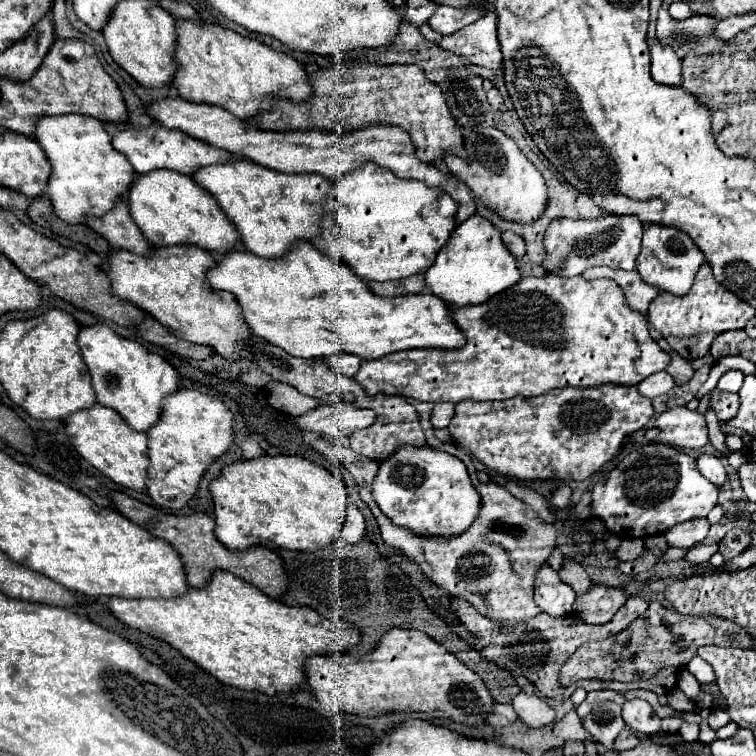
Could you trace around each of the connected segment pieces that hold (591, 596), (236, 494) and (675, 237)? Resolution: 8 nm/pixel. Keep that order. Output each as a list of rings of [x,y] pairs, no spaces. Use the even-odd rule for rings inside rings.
[[[597,584],[591,586],[587,594],[575,600],[573,610],[587,624],[605,624],[615,616],[615,612],[625,604],[625,600],[627,594],[621,592],[619,588]]]
[[[259,456],[253,460],[237,460],[223,466],[221,474],[209,484],[215,504],[215,536],[231,550],[273,544],[285,550],[315,552],[333,542],[345,520],[347,490],[341,480],[331,476],[301,456]]]
[[[649,224],[645,228],[641,254],[637,258],[637,272],[647,284],[659,290],[667,290],[671,294],[683,296],[689,292],[693,278],[703,262],[705,262],[703,252],[693,244],[687,232],[681,232],[679,228],[673,228],[673,226],[661,226],[661,224]]]

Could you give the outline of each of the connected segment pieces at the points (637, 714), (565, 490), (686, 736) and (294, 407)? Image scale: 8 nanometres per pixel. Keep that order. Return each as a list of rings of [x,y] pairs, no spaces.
[[[639,698],[627,700],[623,704],[623,720],[625,720],[629,730],[633,730],[641,736],[643,734],[651,736],[651,734],[657,734],[661,730],[661,720],[653,712],[653,708],[647,700],[639,700]]]
[[[567,484],[558,487],[557,492],[551,496],[551,506],[553,506],[553,510],[557,512],[557,510],[567,508],[569,498],[571,498],[571,487]]]
[[[683,722],[681,728],[679,728],[679,734],[683,740],[687,742],[695,742],[697,736],[699,736],[699,726],[695,722]]]
[[[269,382],[267,392],[269,392],[269,404],[289,416],[301,416],[321,404],[321,400],[309,398],[309,396],[297,392],[293,386],[281,384],[281,382]]]

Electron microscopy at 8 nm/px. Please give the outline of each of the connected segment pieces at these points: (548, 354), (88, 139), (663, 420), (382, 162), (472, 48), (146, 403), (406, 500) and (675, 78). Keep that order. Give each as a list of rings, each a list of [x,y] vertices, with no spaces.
[[[545,274],[541,278],[527,276],[527,278],[521,278],[513,288],[507,288],[505,292],[499,292],[497,296],[489,298],[485,304],[469,304],[467,308],[453,308],[451,318],[457,322],[461,332],[467,336],[467,344],[463,348],[459,348],[459,350],[403,350],[403,352],[387,354],[387,356],[377,358],[377,360],[363,360],[359,372],[355,374],[355,380],[365,388],[367,394],[383,392],[383,394],[397,394],[397,396],[415,398],[415,400],[423,400],[423,402],[445,402],[445,400],[449,400],[449,402],[457,404],[461,400],[507,400],[507,398],[513,398],[517,394],[539,396],[539,394],[545,394],[553,388],[565,388],[565,386],[597,386],[597,384],[607,384],[607,382],[635,386],[641,380],[645,380],[647,376],[665,370],[671,362],[671,356],[651,338],[647,316],[631,310],[625,304],[623,290],[617,286],[615,280],[601,278],[601,280],[587,282],[583,276],[575,276],[575,278],[561,278],[561,276],[553,276],[553,274]]]
[[[41,116],[35,122],[35,140],[51,164],[47,196],[55,214],[69,224],[85,222],[85,216],[103,216],[113,208],[115,198],[123,196],[133,182],[135,170],[125,156],[111,146],[111,136],[93,116]]]
[[[675,406],[675,408],[669,408],[667,412],[663,412],[657,420],[655,420],[655,428],[661,430],[657,442],[667,442],[671,446],[677,446],[677,448],[703,448],[709,438],[707,438],[707,424],[705,424],[705,418],[699,410],[689,410],[687,406]]]
[[[167,98],[147,106],[151,118],[161,122],[167,128],[183,130],[197,140],[203,140],[211,146],[223,148],[237,158],[249,158],[261,166],[273,168],[277,172],[313,172],[321,174],[329,180],[339,178],[345,172],[355,170],[363,162],[375,162],[387,170],[391,170],[397,178],[415,178],[429,184],[429,188],[443,190],[445,182],[453,176],[451,172],[439,170],[435,164],[425,164],[417,160],[413,140],[403,128],[393,128],[391,124],[369,124],[369,128],[357,128],[357,132],[333,134],[333,132],[319,132],[319,130],[285,130],[285,132],[271,132],[259,130],[257,126],[249,124],[247,120],[239,120],[231,112],[211,106],[211,104],[195,104],[183,98]]]
[[[495,10],[487,12],[481,20],[473,22],[471,26],[443,36],[439,42],[441,48],[451,50],[459,56],[465,56],[471,64],[485,66],[485,68],[501,68],[503,54],[497,40],[497,14]]]
[[[107,324],[83,326],[77,336],[77,346],[89,368],[97,402],[117,410],[135,430],[145,432],[151,428],[159,420],[163,396],[177,390],[175,368],[163,356],[149,352],[143,344],[115,334]]]
[[[401,446],[389,460],[379,462],[373,480],[373,500],[393,524],[409,528],[415,534],[429,532],[433,536],[455,536],[465,532],[477,518],[481,502],[465,464],[429,446]]]
[[[659,40],[649,48],[651,50],[651,76],[657,84],[679,86],[681,84],[681,60],[673,48],[663,46]]]

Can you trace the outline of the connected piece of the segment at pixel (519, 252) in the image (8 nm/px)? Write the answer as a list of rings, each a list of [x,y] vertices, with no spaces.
[[[503,232],[503,242],[517,260],[525,256],[525,240],[521,236],[517,236],[513,232]]]

